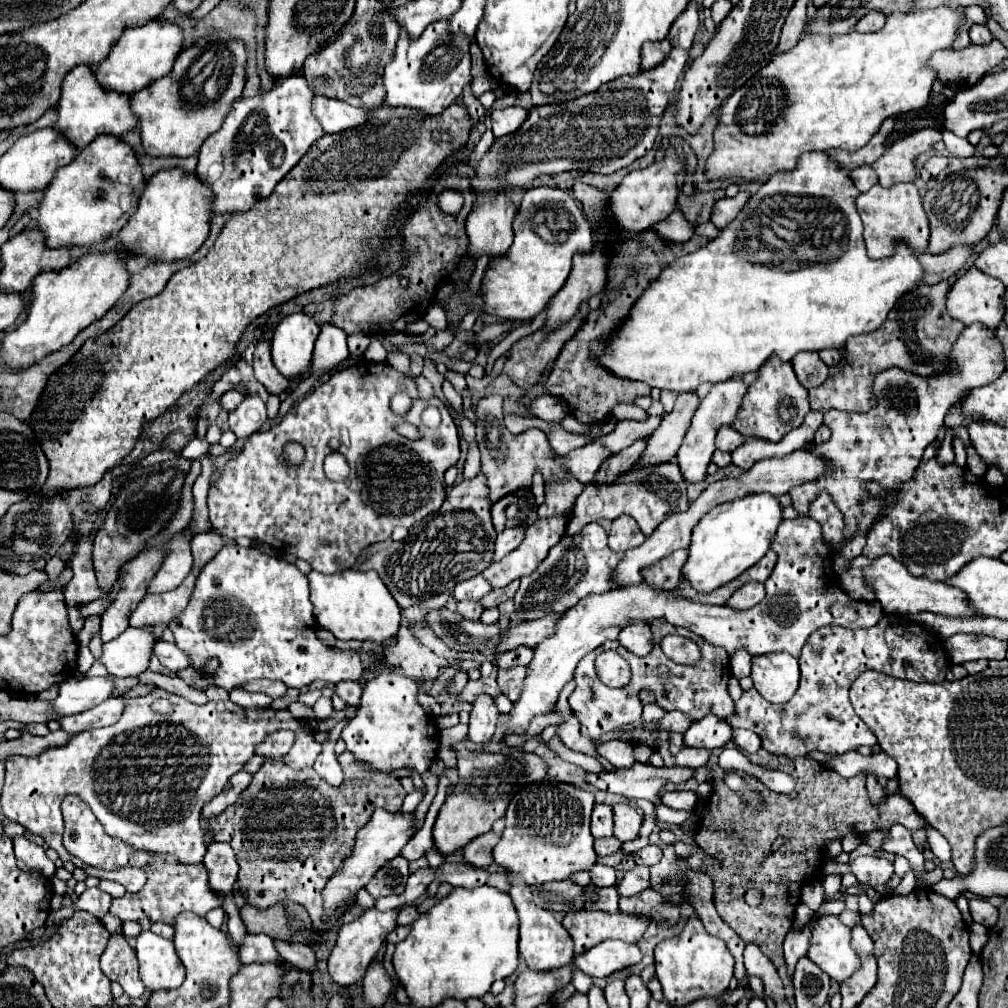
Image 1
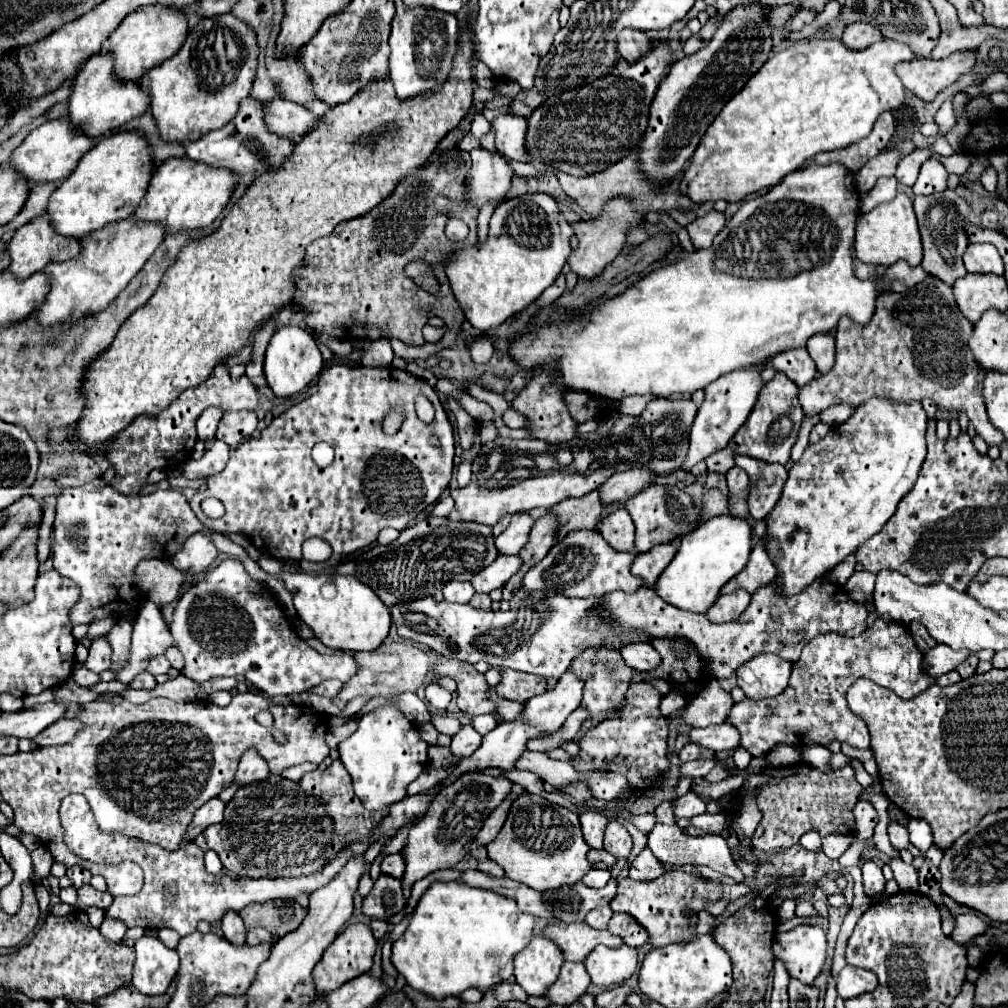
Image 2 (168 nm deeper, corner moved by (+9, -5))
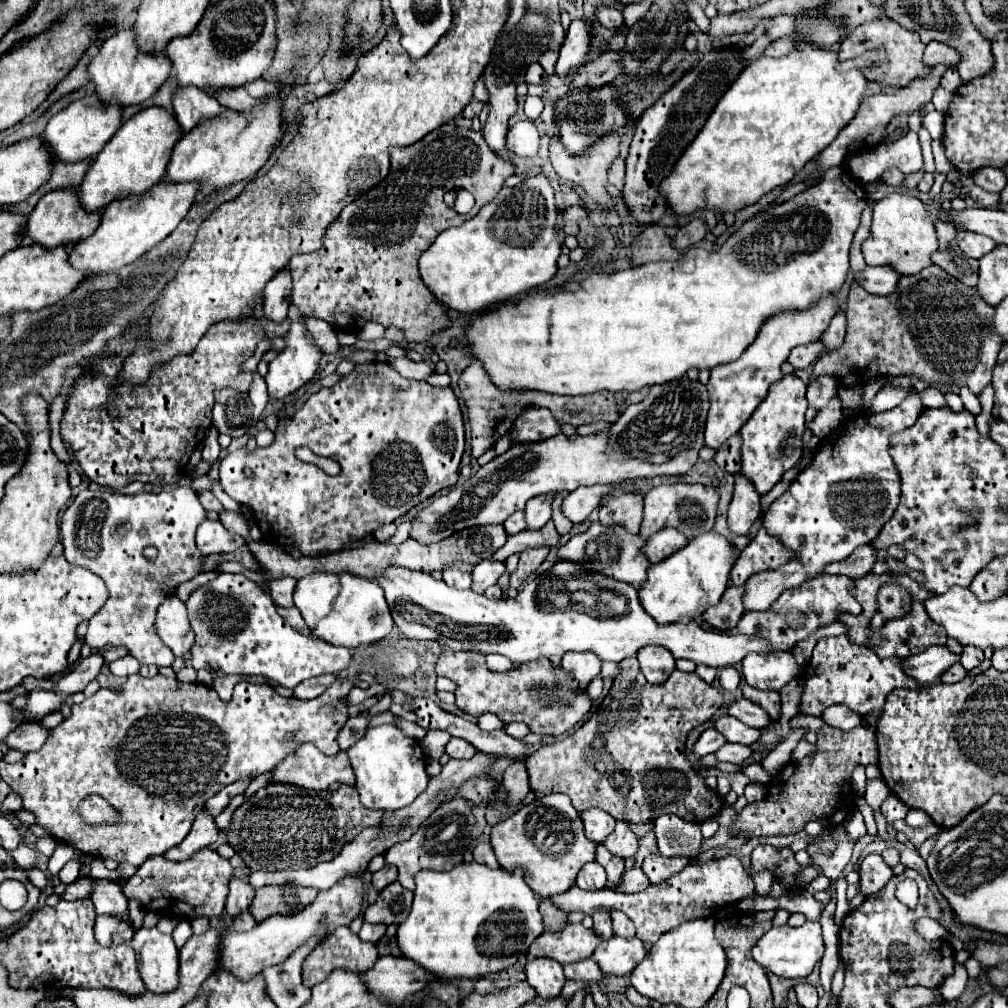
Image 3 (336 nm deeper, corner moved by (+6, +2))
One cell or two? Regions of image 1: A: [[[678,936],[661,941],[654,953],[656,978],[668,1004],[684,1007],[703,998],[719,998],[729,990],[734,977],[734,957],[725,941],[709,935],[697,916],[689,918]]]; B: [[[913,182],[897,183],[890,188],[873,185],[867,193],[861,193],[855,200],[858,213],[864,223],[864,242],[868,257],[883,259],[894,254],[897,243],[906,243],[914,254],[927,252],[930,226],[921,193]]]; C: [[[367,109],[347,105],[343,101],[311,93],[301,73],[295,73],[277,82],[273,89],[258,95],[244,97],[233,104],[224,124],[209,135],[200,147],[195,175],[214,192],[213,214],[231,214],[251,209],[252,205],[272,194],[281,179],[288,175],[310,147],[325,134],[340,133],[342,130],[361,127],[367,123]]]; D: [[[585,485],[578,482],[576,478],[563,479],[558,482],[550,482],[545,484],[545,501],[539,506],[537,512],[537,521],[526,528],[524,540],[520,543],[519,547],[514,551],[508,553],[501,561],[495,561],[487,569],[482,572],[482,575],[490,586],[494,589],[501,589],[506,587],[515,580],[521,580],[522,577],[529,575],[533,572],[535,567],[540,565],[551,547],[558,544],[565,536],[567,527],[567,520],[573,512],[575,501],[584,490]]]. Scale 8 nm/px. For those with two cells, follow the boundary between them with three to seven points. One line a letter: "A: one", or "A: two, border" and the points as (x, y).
A: one
B: one
C: two, border (314, 95), (310, 100), (310, 112), (325, 133)
D: two, border (567, 519), (561, 515), (552, 515), (537, 520)

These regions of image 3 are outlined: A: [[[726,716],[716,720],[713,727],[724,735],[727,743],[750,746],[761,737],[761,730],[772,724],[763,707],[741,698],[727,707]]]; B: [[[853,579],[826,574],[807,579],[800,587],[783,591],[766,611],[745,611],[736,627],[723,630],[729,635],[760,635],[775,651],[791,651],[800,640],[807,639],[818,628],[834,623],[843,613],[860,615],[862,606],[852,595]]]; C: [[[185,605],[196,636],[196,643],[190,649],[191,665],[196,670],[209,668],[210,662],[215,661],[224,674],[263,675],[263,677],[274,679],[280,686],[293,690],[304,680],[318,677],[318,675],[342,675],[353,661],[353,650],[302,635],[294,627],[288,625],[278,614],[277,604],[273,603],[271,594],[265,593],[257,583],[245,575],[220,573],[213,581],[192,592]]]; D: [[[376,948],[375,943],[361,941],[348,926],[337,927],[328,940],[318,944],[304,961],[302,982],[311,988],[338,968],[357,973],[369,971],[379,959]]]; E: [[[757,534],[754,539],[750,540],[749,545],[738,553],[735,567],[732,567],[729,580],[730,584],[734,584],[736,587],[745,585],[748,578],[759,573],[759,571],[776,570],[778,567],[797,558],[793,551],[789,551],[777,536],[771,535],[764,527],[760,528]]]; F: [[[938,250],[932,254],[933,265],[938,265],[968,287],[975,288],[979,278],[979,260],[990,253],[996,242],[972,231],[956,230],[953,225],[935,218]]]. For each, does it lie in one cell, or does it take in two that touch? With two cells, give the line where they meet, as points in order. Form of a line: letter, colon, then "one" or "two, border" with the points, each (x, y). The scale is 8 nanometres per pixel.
A: two, border (727, 714), (735, 716), (749, 726), (760, 730)
B: one
C: one
D: one
E: one
F: two, border (957, 230), (954, 235), (957, 246), (967, 256), (978, 260)

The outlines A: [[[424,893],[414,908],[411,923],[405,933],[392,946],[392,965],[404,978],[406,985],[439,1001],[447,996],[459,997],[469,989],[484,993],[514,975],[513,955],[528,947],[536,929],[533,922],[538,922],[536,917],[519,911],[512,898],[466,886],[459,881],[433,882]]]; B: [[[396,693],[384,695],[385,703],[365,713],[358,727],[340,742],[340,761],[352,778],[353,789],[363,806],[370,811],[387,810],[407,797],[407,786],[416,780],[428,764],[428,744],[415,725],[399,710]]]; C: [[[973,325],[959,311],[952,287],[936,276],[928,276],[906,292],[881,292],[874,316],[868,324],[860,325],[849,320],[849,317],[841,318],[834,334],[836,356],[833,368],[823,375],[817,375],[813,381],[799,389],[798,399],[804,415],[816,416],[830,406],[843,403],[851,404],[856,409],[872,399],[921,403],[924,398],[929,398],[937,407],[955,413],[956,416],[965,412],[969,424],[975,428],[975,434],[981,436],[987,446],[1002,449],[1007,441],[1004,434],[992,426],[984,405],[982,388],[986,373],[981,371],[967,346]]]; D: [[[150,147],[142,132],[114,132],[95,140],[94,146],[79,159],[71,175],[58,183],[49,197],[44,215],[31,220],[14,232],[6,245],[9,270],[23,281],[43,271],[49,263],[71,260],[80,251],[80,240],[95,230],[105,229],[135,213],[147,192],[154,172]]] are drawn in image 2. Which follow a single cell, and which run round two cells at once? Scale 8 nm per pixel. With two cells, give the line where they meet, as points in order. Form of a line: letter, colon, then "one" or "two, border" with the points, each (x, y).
A: one
B: one
C: one
D: two, border (45, 213), (54, 231), (62, 236), (75, 237), (79, 241)

